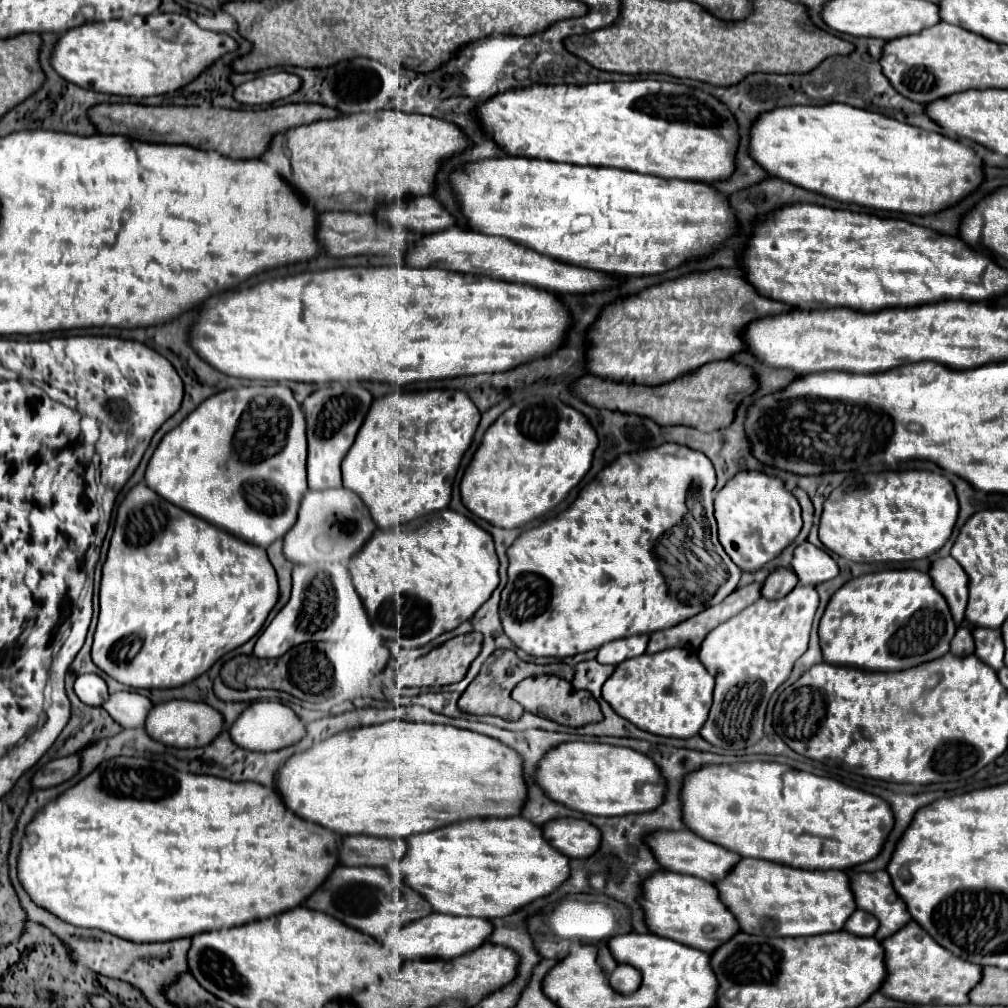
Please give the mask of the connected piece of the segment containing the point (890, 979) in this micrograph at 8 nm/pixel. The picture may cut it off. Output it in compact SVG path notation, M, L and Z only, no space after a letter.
M916 921L886 937L882 947L886 953L886 979L880 993L886 997L914 1005L964 1005L968 1003L968 991L980 981L980 965L966 963L942 949Z

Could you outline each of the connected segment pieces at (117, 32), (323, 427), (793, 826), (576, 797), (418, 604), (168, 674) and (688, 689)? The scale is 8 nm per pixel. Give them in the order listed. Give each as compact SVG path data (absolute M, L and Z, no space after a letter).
M156 13L136 15L132 21L92 21L68 29L52 47L50 65L62 79L78 87L142 99L184 87L212 61L236 47L232 37L200 29L186 15Z
M334 383L322 387L308 395L302 403L308 428L306 432L307 481L308 491L324 491L324 489L340 489L342 485L341 463L348 449L352 447L356 433L372 405L372 395L368 389L358 383Z
M724 763L704 765L694 773L686 773L680 789L684 825L742 857L766 859L802 869L852 869L858 863L878 855L888 837L894 817L886 801L876 795L852 789L828 777L818 777L806 771L796 771L780 763Z
M570 741L546 751L534 771L534 781L546 797L586 815L628 815L652 811L662 803L664 779L650 757L604 743Z
M444 509L432 513L434 519L414 531L376 529L374 537L350 559L348 569L356 593L360 595L368 619L384 639L398 641L404 649L424 647L438 635L456 629L462 621L470 619L498 587L498 557L494 551L492 535L474 525L468 517Z
M138 483L118 507L114 535L102 567L100 615L92 661L106 675L134 689L182 687L206 673L222 655L250 641L276 601L276 573L262 547L214 527Z
M666 649L654 655L644 653L642 657L618 665L610 681L602 687L602 697L620 717L626 717L642 731L688 739L698 735L706 723L712 691L714 677L706 671L696 653L686 653L686 649Z

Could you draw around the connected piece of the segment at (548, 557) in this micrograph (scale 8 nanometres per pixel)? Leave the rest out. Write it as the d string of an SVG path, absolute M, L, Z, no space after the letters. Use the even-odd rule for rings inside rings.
M664 443L660 447L644 449L644 451L634 451L634 453L624 453L618 457L610 467L602 469L592 483L588 483L578 499L572 503L572 507L552 519L546 519L542 525L524 531L508 549L508 583L502 591L502 601L500 601L500 621L504 627L504 633L512 639L516 647L526 651L532 657L572 657L578 653L586 653L592 649L600 649L604 643L624 639L630 635L650 635L654 631L662 631L668 627L674 627L700 611L718 605L722 599L726 599L738 585L742 569L726 555L724 547L718 541L718 527L714 519L714 507L712 507L712 491L716 487L716 473L714 465L710 459L702 455L702 451L694 451L684 445L676 443ZM694 487L694 507L688 505L688 495L690 489Z

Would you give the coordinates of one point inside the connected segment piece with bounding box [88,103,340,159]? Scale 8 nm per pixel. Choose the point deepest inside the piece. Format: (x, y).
(234, 133)

